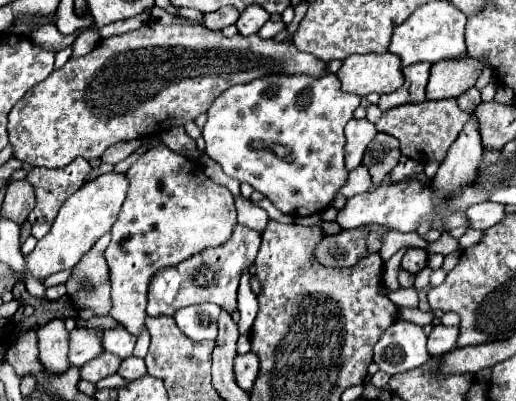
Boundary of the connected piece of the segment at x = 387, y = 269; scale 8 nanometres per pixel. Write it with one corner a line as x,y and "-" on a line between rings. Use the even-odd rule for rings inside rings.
400,249
384,263
383,281
386,287
391,291
395,291
400,288
398,282
398,272
401,268
401,259
405,253
406,249

